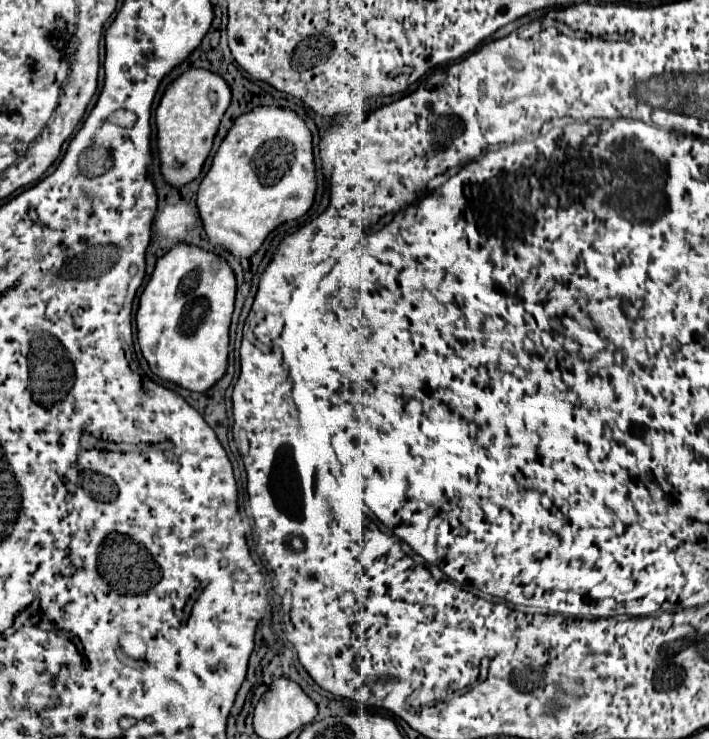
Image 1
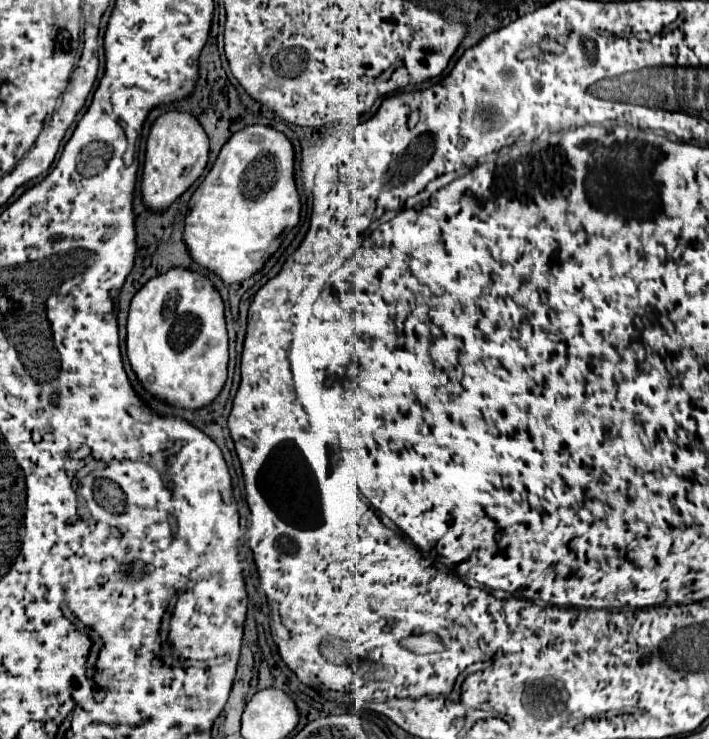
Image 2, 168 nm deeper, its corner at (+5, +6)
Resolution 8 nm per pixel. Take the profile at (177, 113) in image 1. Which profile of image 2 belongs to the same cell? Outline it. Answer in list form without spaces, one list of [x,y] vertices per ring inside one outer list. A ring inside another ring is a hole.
[[[166,111],[150,129],[142,169],[142,201],[152,213],[166,213],[168,207],[202,175],[208,161],[208,135],[186,111]]]

